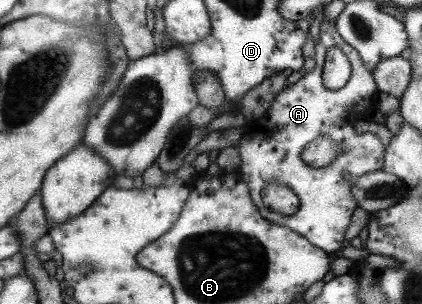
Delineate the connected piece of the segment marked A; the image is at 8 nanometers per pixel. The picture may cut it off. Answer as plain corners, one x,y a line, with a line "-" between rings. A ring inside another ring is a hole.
323,18
319,32
319,42
315,44
315,68
309,71
305,77
300,78
291,86
284,84
281,93
277,94
277,98
271,102
269,109
263,110
259,114
259,119
251,124
246,124
244,129
247,133
247,138
243,138
237,149
240,154
241,164
239,175
242,181
249,187
250,198
254,200
254,204
261,210
261,215
269,222
284,225
288,229
294,230
297,234
301,234
310,242
314,243
320,250
326,250
328,253
337,252
342,248
345,233
351,225
351,217
358,207
358,201
352,197
352,186
354,182
366,176
369,173
382,171
385,169
386,149
381,144
381,139
376,134
366,132
361,135
355,132
357,121
370,121
371,116
369,111
378,111
378,86
374,80
371,70
363,64
362,57
359,52
345,43
337,30
336,22
-
339,46
345,56
349,58
353,73
347,85
338,90
331,90
322,77
322,72
325,71
326,55
331,48
-
318,137
329,137
335,143
341,145
338,149
338,154
326,167
316,169
314,166
307,165
302,159
304,149
311,141
315,141
-
343,171
349,173
350,178
344,178
-
271,183
281,183
287,185
298,197
300,208
294,215
286,215
276,213
262,199
262,193
265,192
266,186

